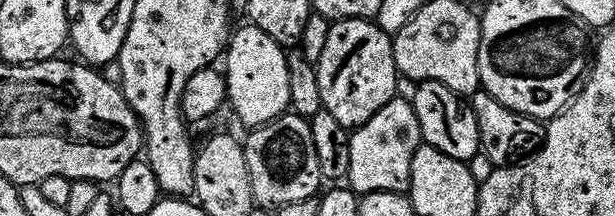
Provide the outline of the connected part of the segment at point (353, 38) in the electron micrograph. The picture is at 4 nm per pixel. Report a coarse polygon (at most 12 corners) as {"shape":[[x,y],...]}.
{"shape":[[375,20],[329,24],[322,107],[354,130],[397,96],[392,37]]}

